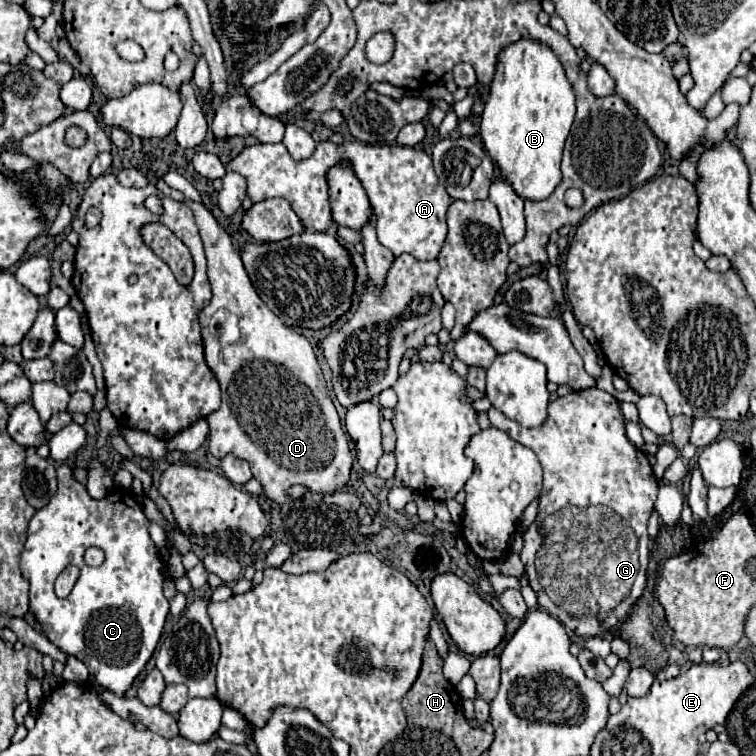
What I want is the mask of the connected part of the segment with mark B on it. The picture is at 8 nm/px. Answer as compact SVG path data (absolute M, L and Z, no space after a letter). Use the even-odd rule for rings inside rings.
M520 40L516 44L510 44L504 52L500 52L498 58L500 62L496 66L494 82L490 84L490 98L484 106L478 134L482 138L484 150L504 174L504 180L522 200L546 200L560 186L562 180L562 150L576 114L572 86L566 80L564 68L556 54L536 40Z

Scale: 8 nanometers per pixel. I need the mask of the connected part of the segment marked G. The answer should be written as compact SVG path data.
M594 386L556 398L548 406L548 418L540 428L524 428L496 408L488 410L488 418L494 428L504 430L512 440L530 448L544 468L538 516L524 532L524 548L520 552L520 560L526 568L528 582L538 596L540 608L550 616L556 616L576 636L602 636L628 616L646 588L650 554L646 524L658 494L658 480L646 454L626 438L618 400Z

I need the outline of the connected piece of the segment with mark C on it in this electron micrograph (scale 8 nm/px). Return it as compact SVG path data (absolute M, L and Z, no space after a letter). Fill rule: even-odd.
M62 464L58 468L56 494L30 520L28 540L20 558L20 568L24 578L30 580L30 610L40 622L44 636L62 652L82 660L88 666L90 676L96 684L108 688L116 696L124 696L134 684L136 676L144 670L152 652L156 650L168 614L168 600L162 594L164 564L158 558L156 546L148 536L148 520L140 504L134 500L132 492L116 488L104 500L92 500L86 492L86 486L78 484L72 478L70 466ZM90 546L96 546L106 554L104 564L98 568L92 568L84 562L84 552ZM68 564L80 568L80 578L68 598L60 600L54 594L54 582Z

